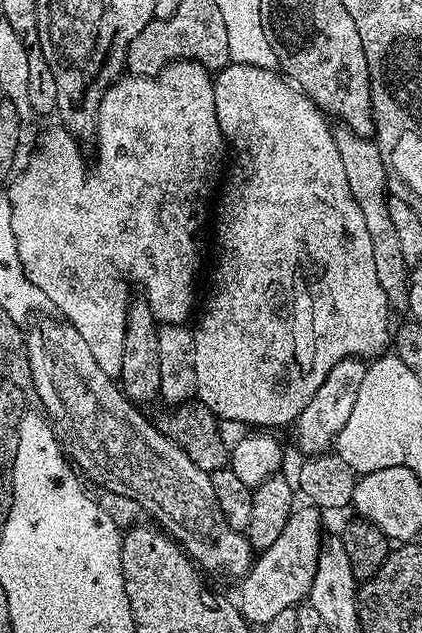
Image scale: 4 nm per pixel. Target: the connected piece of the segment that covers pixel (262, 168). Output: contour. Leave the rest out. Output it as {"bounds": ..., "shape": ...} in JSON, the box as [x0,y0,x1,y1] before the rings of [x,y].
{"bounds":[193,62,393,428],"shape":[[[231,62],[214,75],[213,81],[217,124],[230,149],[231,146],[235,149],[235,163],[231,166],[227,187],[224,188],[223,195],[219,198],[219,207],[215,210],[215,242],[219,245],[219,259],[215,262],[211,291],[207,294],[207,303],[203,306],[199,323],[193,326],[197,352],[195,393],[198,401],[203,402],[205,408],[212,410],[220,420],[241,421],[247,428],[290,427],[298,419],[305,404],[313,400],[313,392],[321,388],[333,364],[346,358],[371,360],[388,349],[393,338],[393,322],[387,319],[387,297],[381,288],[381,280],[377,280],[377,267],[373,264],[373,240],[369,240],[365,216],[361,216],[361,208],[357,208],[357,200],[353,200],[353,192],[349,192],[349,180],[341,165],[341,155],[337,153],[335,135],[332,127],[327,127],[328,119],[324,112],[302,90],[275,70]]]}

